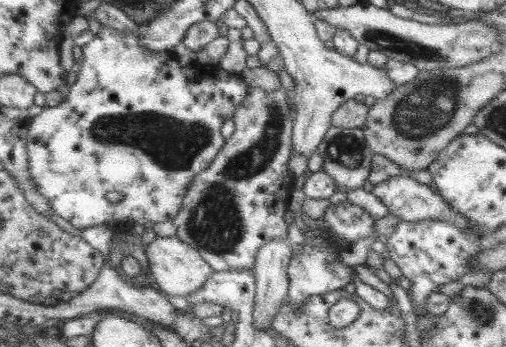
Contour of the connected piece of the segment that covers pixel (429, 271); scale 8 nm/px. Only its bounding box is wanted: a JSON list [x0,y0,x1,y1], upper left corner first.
[385,220,481,304]

